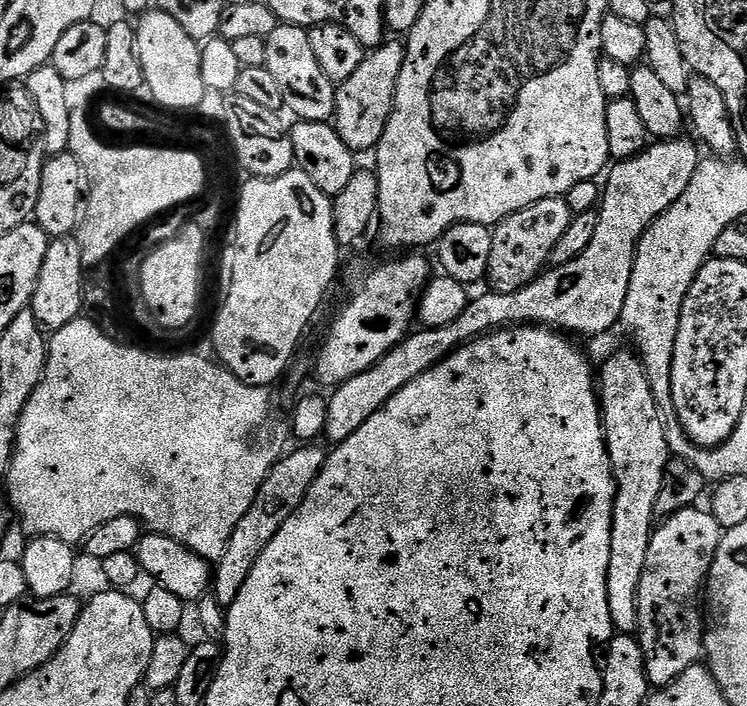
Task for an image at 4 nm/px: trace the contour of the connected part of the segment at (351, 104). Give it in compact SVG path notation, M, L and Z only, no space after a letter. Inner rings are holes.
M385 42L379 48L371 49L365 55L362 66L350 74L336 89L336 114L334 127L336 133L357 154L371 153L380 143L386 130L386 122L394 108L398 74L402 74L405 45Z

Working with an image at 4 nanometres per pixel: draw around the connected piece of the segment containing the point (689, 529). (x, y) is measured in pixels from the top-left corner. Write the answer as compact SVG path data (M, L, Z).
M700 506L678 510L667 517L652 533L650 550L646 550L646 570L642 570L642 582L638 586L638 628L636 631L637 640L643 652L647 680L651 687L661 688L672 684L703 655L706 620L700 617L700 592L702 596L702 589L712 570L721 535L722 529L719 522L713 518L711 511L704 509L703 512Z

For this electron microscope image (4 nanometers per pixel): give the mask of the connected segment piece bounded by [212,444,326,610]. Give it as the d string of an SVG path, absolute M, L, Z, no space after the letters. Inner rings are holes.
M306 444L282 459L279 457L263 480L262 486L259 487L258 494L245 517L234 528L225 554L216 562L212 579L212 596L222 610L227 610L233 604L238 591L245 585L250 570L254 568L254 564L270 544L270 540L282 528L286 519L290 518L290 514L296 512L304 501L308 488L324 467L326 452L325 449L318 447L320 446L316 444Z

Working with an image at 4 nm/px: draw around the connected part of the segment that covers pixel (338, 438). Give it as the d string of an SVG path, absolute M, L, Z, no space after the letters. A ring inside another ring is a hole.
M673 138L649 143L634 158L613 163L607 169L608 181L603 181L602 199L598 205L598 226L594 230L594 238L590 238L590 246L586 246L586 250L578 254L578 258L549 267L526 286L513 292L485 290L481 296L473 295L466 310L462 310L462 314L454 318L454 322L441 328L421 327L409 332L398 346L394 346L394 350L390 350L377 364L370 366L370 370L362 370L362 374L354 374L354 378L346 383L335 385L333 392L336 393L327 397L328 417L324 426L324 436L329 440L329 445L335 446L350 438L350 434L354 434L370 417L378 414L378 410L382 410L386 402L390 402L390 398L394 398L394 394L402 390L402 386L414 382L414 378L426 374L426 370L441 364L450 353L480 336L487 336L490 332L509 326L543 326L563 330L577 337L600 336L603 332L610 331L615 324L619 325L620 315L626 306L626 294L630 290L630 274L634 270L636 247L642 234L646 234L650 225L663 212L670 210L670 206L674 206L678 198L682 198L686 186L690 186L690 178L694 178L694 170L698 170L700 165L701 149L691 139L684 139Z

